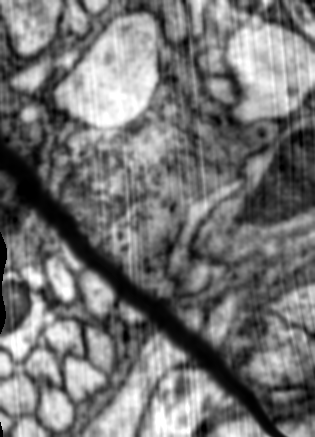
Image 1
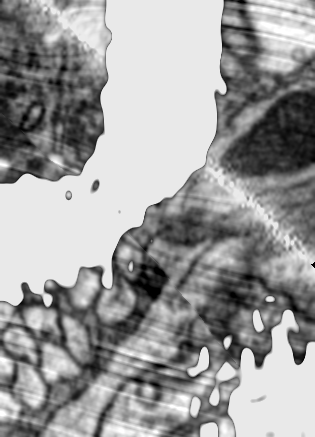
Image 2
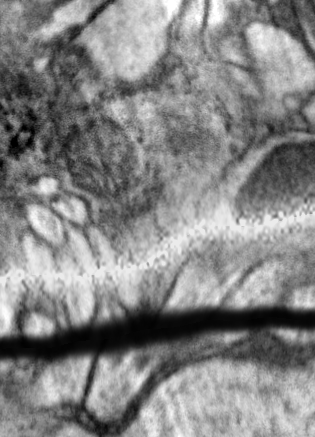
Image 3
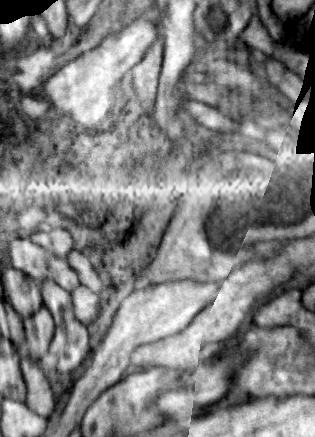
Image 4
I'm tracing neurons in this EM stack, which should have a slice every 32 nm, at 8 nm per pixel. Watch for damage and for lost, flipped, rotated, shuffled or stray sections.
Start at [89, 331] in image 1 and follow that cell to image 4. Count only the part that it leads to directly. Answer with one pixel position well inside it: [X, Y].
[40, 394]

